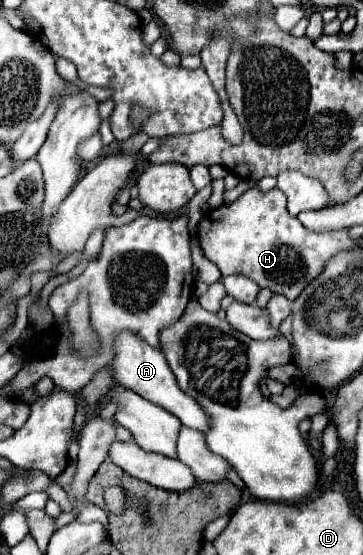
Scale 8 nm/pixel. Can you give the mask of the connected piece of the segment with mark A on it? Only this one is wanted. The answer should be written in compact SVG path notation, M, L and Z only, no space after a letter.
M125 331L125 333L117 335L115 351L117 351L117 357L111 363L111 369L113 369L115 381L121 387L127 387L127 389L139 393L141 397L145 397L147 401L171 411L189 429L199 429L201 433L207 433L207 429L209 429L207 413L203 413L203 407L193 397L187 397L187 393L183 393L183 389L179 389L179 383L175 381L175 373L171 373L171 367L167 365L167 359L163 357L163 353L159 349L153 349L151 345L147 345L147 341L143 341L139 335Z

